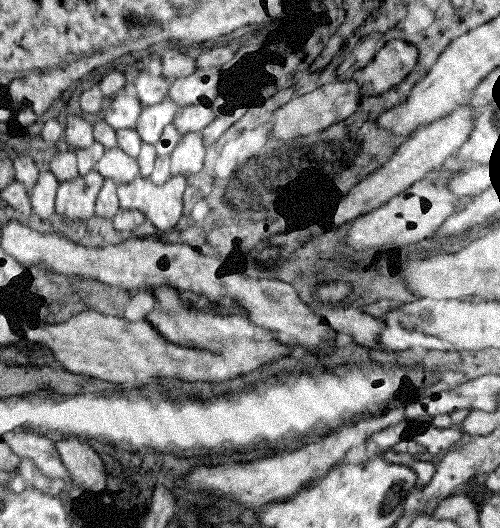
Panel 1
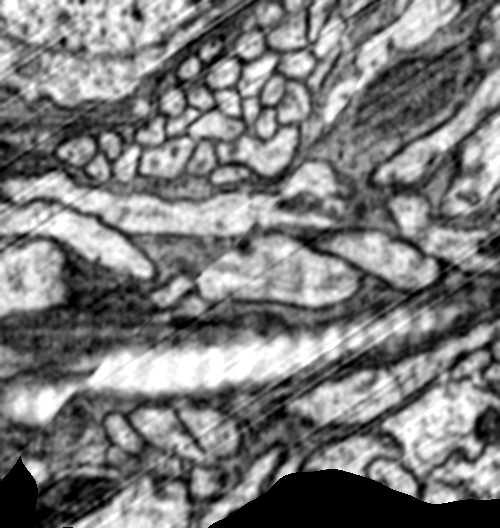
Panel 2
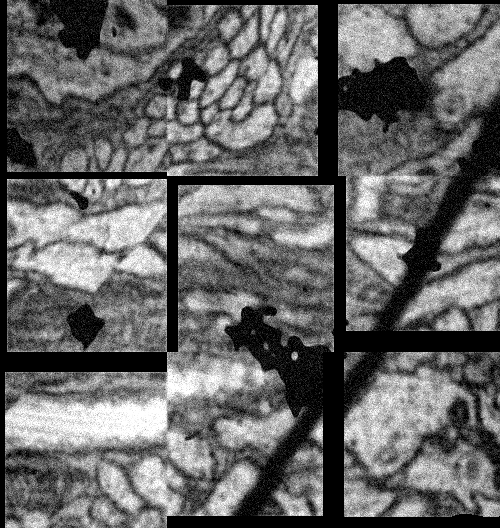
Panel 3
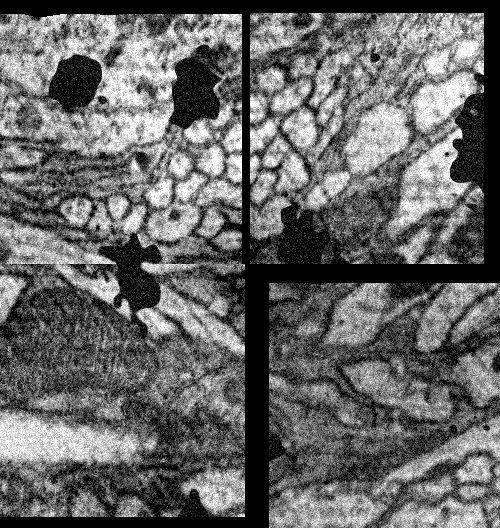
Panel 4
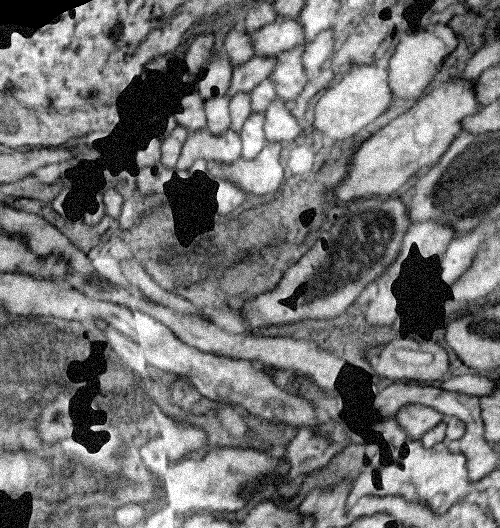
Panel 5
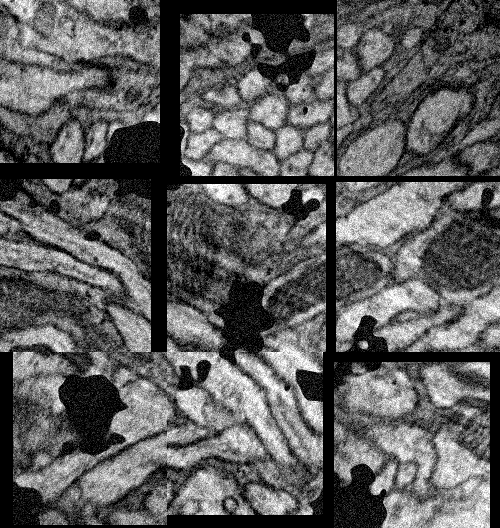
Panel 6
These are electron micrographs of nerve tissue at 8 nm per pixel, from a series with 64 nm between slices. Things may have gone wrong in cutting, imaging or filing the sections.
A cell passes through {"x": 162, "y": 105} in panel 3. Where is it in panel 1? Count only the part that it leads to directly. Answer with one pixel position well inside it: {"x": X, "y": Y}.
{"x": 80, "y": 132}

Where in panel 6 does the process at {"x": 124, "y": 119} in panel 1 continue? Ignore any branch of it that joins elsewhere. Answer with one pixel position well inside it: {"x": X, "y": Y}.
{"x": 271, "y": 112}

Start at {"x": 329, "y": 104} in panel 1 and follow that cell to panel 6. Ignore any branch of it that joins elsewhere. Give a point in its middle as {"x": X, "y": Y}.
{"x": 372, "y": 156}

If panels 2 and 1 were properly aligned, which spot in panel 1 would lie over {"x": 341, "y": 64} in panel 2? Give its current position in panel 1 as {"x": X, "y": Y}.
{"x": 249, "y": 120}

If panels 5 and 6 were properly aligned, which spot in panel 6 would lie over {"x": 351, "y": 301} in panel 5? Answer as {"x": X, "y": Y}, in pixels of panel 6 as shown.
{"x": 320, "y": 311}

